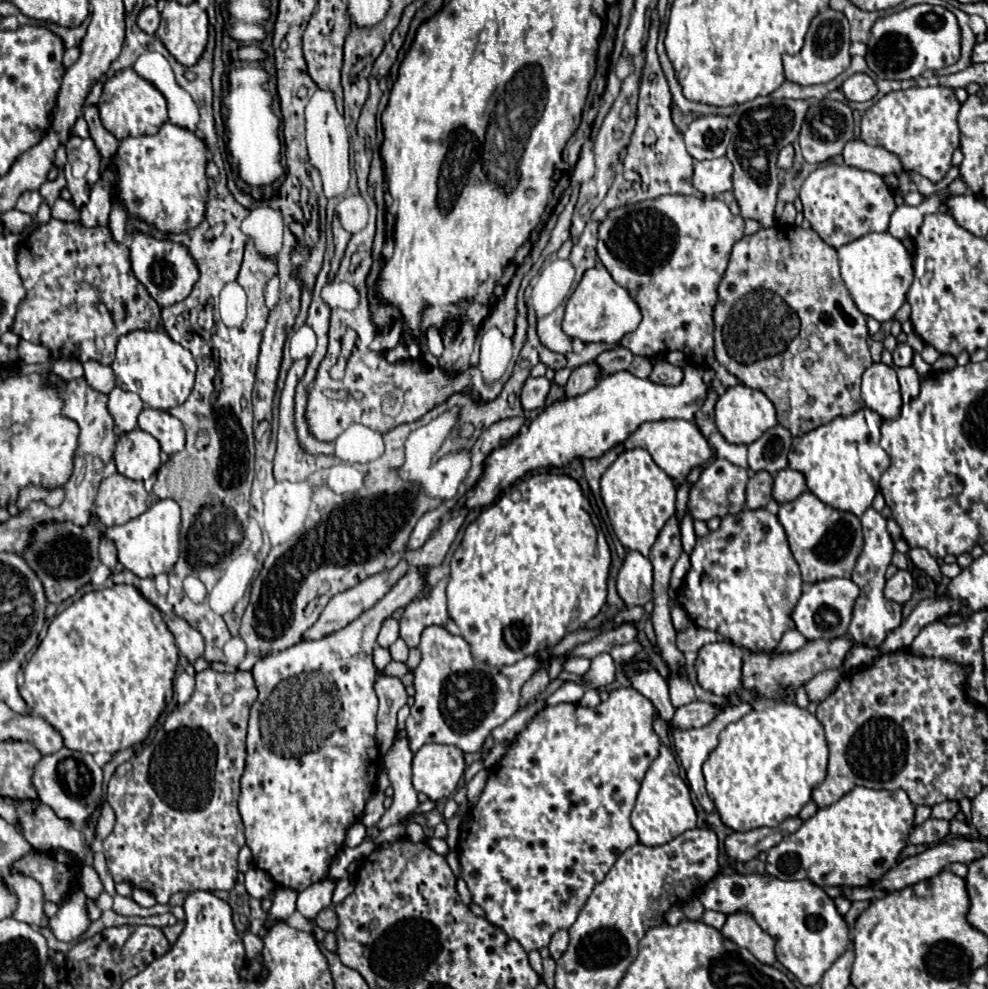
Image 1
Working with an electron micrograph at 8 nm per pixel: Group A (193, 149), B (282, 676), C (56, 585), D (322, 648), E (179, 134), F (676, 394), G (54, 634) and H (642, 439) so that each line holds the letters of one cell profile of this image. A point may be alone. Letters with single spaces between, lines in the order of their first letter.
A E
B D
C
F
G
H

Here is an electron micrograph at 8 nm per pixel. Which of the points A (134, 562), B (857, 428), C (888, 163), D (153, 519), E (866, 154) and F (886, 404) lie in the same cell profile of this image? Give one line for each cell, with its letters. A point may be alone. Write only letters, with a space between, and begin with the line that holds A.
A D
B
C E
F

